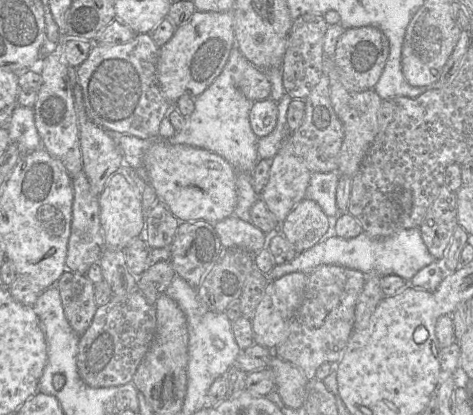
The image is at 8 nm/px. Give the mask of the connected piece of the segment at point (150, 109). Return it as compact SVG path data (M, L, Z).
M150 33L136 34L135 37L120 45L93 43L87 59L75 69L82 90L83 102L88 118L109 133L129 134L141 139L157 139L162 120L174 104L162 94L157 77L158 46Z

